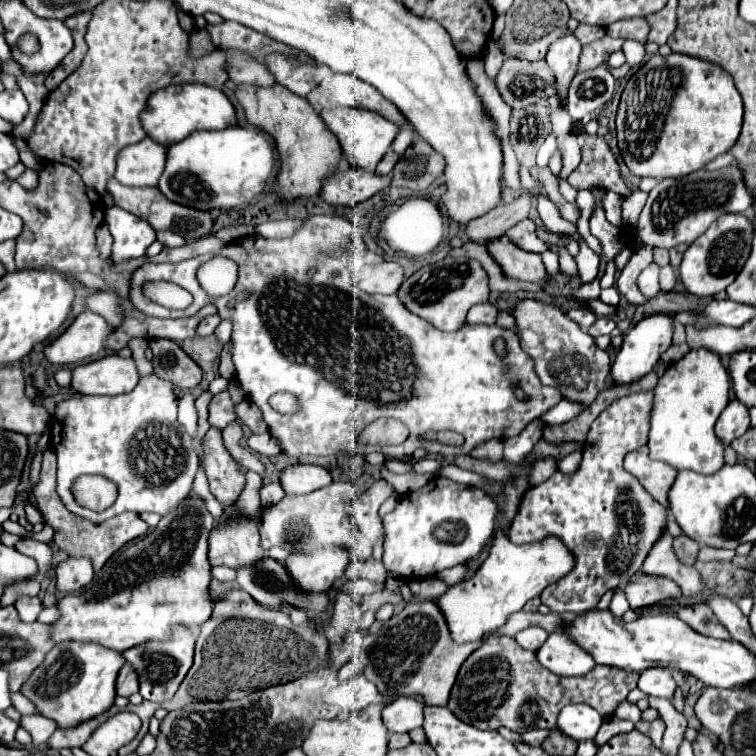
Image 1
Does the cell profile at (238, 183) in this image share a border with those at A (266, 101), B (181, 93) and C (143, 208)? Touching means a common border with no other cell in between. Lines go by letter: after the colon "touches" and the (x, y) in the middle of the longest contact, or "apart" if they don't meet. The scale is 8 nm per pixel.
A: touches (265, 133)
B: touches (181, 139)
C: touches (180, 203)

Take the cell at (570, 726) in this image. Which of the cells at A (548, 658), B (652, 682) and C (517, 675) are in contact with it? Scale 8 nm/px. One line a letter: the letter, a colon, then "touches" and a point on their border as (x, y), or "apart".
A: apart
B: apart
C: touches (578, 702)

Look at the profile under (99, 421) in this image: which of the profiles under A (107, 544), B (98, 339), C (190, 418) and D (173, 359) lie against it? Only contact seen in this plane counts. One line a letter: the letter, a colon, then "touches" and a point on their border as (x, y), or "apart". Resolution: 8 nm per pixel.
A: touches (72, 511)
B: apart
C: touches (180, 421)
D: touches (166, 379)

